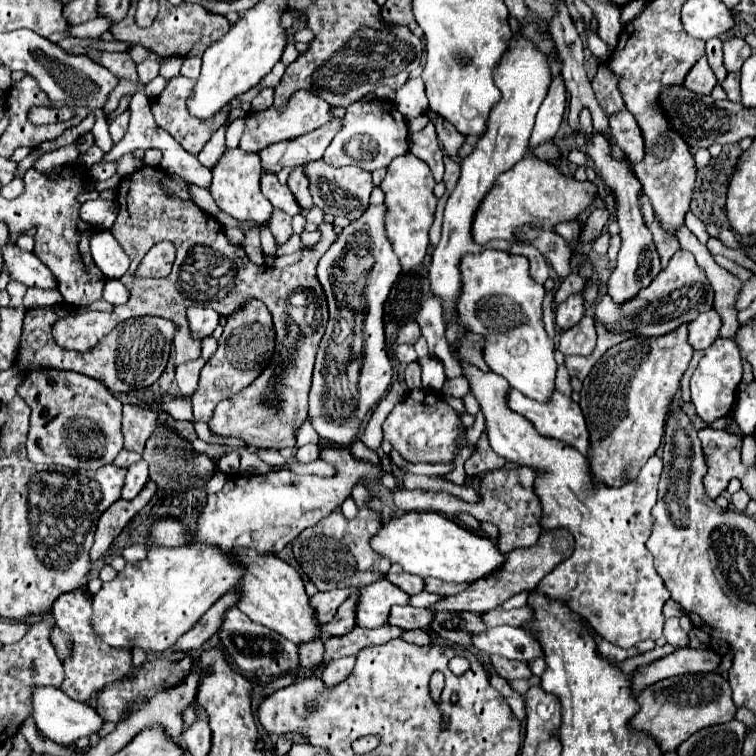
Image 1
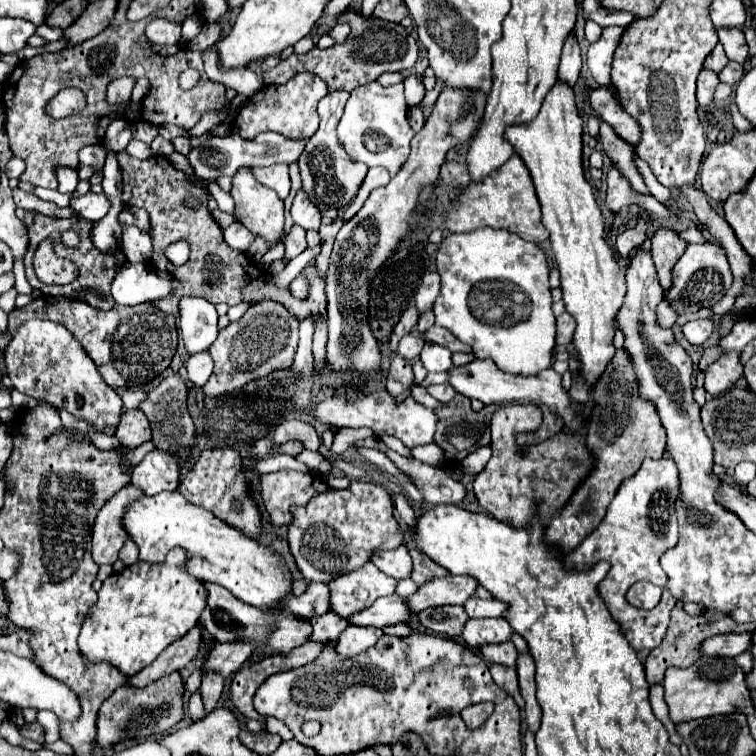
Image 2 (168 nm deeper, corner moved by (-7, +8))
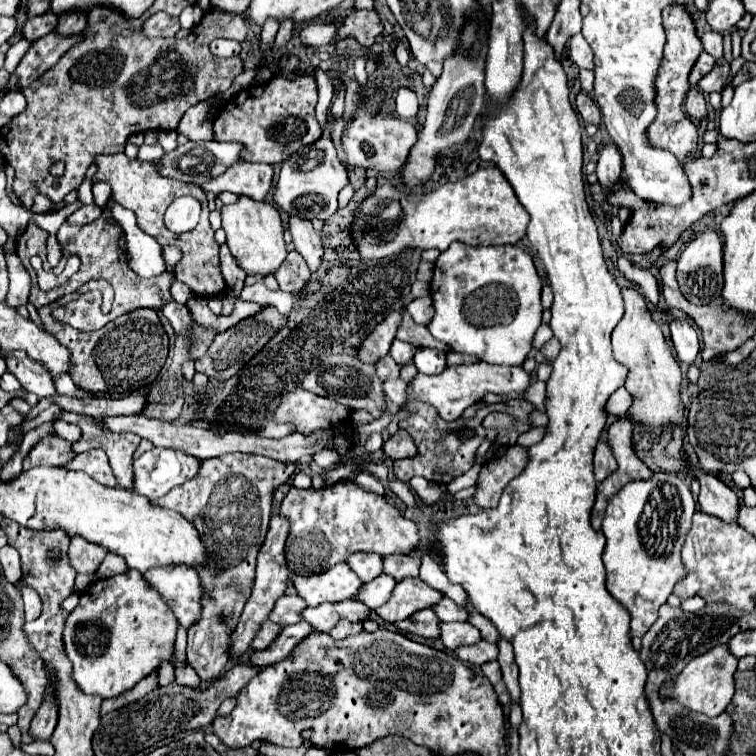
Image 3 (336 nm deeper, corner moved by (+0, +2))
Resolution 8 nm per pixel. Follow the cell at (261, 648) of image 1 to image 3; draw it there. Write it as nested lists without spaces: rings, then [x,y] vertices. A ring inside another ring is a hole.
[[[152,567],[150,571],[142,573],[142,577],[160,593],[182,627],[190,627],[190,623],[198,619],[202,587],[198,573],[192,567]]]

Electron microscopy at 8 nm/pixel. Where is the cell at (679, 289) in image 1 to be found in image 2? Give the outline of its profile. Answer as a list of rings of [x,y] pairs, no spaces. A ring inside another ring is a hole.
[[[707,241],[703,245],[689,243],[683,257],[673,267],[673,283],[669,289],[665,289],[665,299],[677,311],[677,315],[683,315],[687,311],[697,313],[703,307],[713,307],[725,295],[731,283],[733,277],[729,271],[725,249],[721,249],[721,245],[717,245],[715,241]]]

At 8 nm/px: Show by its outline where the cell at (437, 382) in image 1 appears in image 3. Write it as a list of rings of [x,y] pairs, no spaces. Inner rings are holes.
[[[418,347],[414,355],[414,363],[420,373],[426,373],[426,375],[442,373],[446,367],[446,353],[430,347]]]

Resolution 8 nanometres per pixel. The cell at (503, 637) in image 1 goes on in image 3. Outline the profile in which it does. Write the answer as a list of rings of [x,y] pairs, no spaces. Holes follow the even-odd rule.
[[[440,623],[440,641],[448,647],[460,647],[460,645],[470,645],[480,639],[478,629],[470,623]]]

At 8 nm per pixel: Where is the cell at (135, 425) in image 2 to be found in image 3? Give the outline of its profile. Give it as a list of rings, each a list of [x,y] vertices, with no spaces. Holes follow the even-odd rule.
[[[50,405],[46,411],[42,411],[40,415],[36,415],[32,421],[54,421],[56,415],[62,415],[64,421],[68,423],[76,423],[82,429],[82,439],[78,443],[74,443],[74,453],[82,453],[94,447],[100,447],[106,451],[108,459],[110,459],[110,467],[112,473],[118,481],[118,487],[122,489],[132,489],[134,485],[134,473],[132,473],[132,457],[134,451],[140,443],[140,437],[134,433],[110,433],[110,431],[98,431],[98,427],[94,427],[94,423],[86,423],[84,415],[74,415],[74,413],[66,413],[62,411],[58,405]]]

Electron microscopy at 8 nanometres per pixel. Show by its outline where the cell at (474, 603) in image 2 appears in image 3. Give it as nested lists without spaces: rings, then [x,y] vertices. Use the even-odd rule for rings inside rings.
[[[442,597],[438,603],[434,603],[432,611],[440,621],[466,621],[466,609],[462,609],[448,597]]]

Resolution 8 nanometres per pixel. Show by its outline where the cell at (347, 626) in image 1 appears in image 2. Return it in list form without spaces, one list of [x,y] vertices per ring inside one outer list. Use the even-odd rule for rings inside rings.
[[[333,611],[321,617],[313,617],[311,623],[313,623],[313,637],[311,637],[313,641],[337,641],[339,635],[349,627],[349,621]]]

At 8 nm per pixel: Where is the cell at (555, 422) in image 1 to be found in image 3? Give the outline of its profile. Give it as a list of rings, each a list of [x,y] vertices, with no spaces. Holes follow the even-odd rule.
[[[478,361],[472,363],[472,367],[468,365],[448,365],[442,373],[438,375],[422,375],[418,373],[406,393],[408,393],[408,401],[422,401],[432,405],[442,419],[446,421],[454,421],[460,419],[462,413],[474,405],[478,399],[482,399],[484,393],[492,391],[492,393],[524,393],[530,385],[530,375],[522,369],[522,367],[504,367],[504,365],[492,365],[486,361]]]

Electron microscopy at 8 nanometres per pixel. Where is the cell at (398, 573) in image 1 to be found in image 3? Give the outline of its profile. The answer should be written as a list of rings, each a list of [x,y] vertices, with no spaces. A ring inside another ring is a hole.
[[[352,553],[346,563],[364,583],[376,579],[382,573],[382,559],[376,553]]]

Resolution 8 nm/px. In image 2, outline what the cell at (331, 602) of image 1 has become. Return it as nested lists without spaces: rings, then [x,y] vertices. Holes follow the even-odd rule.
[[[309,583],[309,589],[301,597],[289,599],[289,611],[303,619],[311,619],[315,615],[323,615],[331,611],[329,587],[325,583]]]

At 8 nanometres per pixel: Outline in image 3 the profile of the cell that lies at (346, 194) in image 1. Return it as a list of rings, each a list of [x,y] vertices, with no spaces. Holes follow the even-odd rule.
[[[328,123],[326,131],[316,143],[312,143],[302,151],[296,151],[294,155],[290,155],[290,159],[282,163],[272,199],[276,207],[290,217],[326,221],[338,209],[338,193],[348,183],[348,169],[340,163],[336,155],[334,143],[330,139],[330,129],[332,129],[332,123]]]

